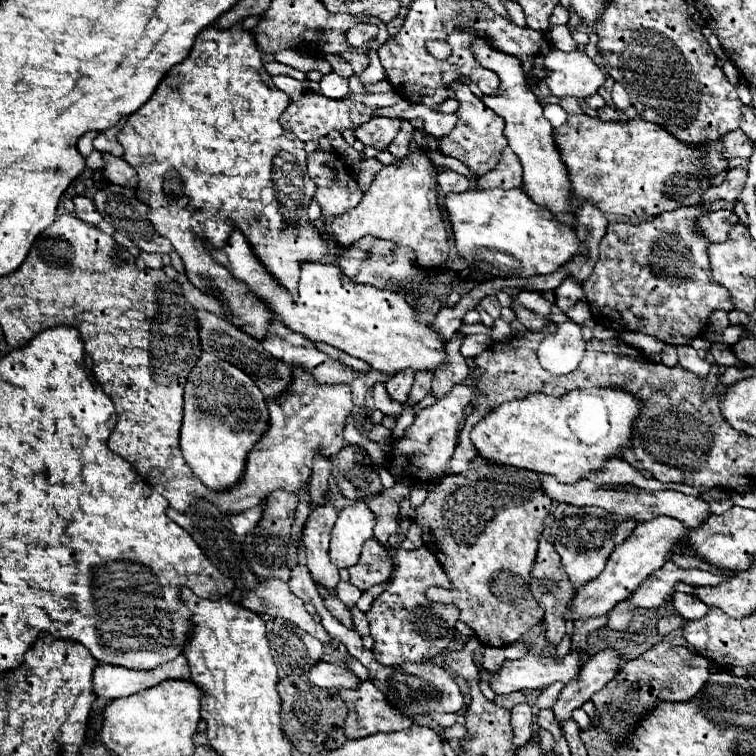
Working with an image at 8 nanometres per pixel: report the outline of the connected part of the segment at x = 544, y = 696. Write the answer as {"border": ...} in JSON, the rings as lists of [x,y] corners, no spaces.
{"border":[[[557,681],[555,685],[549,685],[549,687],[543,689],[543,693],[537,697],[535,705],[537,705],[539,709],[549,709],[549,707],[555,703],[555,699],[559,697],[561,689],[563,689],[563,685],[559,685],[559,681]]]}

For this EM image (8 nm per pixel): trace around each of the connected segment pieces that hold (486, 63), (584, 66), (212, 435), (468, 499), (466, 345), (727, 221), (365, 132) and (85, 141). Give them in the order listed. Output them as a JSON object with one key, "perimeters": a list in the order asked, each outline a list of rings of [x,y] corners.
{"perimeters":[[[[477,37],[471,43],[471,51],[479,65],[483,65],[489,71],[495,71],[499,77],[499,91],[495,95],[485,95],[483,103],[499,113],[505,119],[505,137],[509,141],[509,147],[515,151],[523,165],[523,189],[525,193],[537,203],[547,207],[561,223],[575,227],[575,215],[569,211],[571,201],[571,183],[567,175],[567,167],[561,161],[561,155],[555,147],[555,141],[551,137],[553,127],[543,117],[543,107],[539,99],[533,95],[527,75],[521,67],[521,61],[513,55],[497,51],[489,41]]],[[[553,49],[543,59],[543,67],[549,71],[547,77],[545,77],[545,83],[551,89],[551,93],[557,95],[557,97],[571,95],[571,97],[577,97],[577,99],[587,99],[589,95],[593,95],[605,83],[605,73],[591,61],[589,55],[585,55],[581,51],[565,53],[565,51]]],[[[203,351],[185,383],[181,453],[191,471],[213,491],[235,485],[243,475],[247,453],[267,427],[267,403],[253,379],[235,365]]],[[[485,463],[459,475],[447,475],[443,477],[443,481],[439,481],[439,485],[429,485],[425,503],[417,507],[415,523],[423,529],[423,543],[437,557],[439,565],[453,583],[450,590],[429,588],[427,598],[432,602],[457,605],[461,611],[461,621],[467,623],[475,631],[475,635],[491,647],[511,645],[543,619],[543,609],[531,597],[527,583],[539,545],[537,537],[543,531],[543,519],[549,515],[553,501],[537,487],[537,481],[537,473]]],[[[475,333],[475,335],[465,335],[461,343],[461,353],[465,357],[477,357],[487,345],[491,343],[491,337],[485,333]]],[[[721,209],[721,211],[713,211],[711,215],[707,215],[703,219],[703,225],[699,225],[699,231],[701,235],[707,235],[709,243],[713,241],[723,241],[727,237],[727,231],[729,227],[737,221],[737,215],[727,211],[727,209]]],[[[375,117],[369,123],[361,125],[355,129],[355,137],[357,141],[361,141],[367,147],[375,147],[375,149],[387,149],[395,135],[399,133],[399,119],[389,119],[389,117]]],[[[91,131],[91,133],[85,133],[81,139],[79,139],[79,143],[77,143],[77,149],[79,149],[79,153],[87,159],[93,151],[95,151],[95,147],[93,147],[93,139],[97,137],[97,133],[95,131]]]]}

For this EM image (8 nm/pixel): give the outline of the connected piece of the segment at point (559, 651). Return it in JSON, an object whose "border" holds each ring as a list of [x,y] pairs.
{"border":[[[569,621],[567,623],[567,635],[565,635],[565,639],[559,643],[556,649],[556,657],[563,658],[565,657],[571,650],[571,631],[573,631],[573,623]]]}

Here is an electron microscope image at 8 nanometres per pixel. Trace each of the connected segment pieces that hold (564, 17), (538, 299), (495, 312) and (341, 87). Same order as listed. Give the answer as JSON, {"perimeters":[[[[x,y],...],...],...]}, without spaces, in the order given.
{"perimeters":[[[[558,4],[551,15],[551,18],[549,20],[550,25],[562,25],[567,24],[569,20],[569,13],[566,8],[564,8],[562,5]]],[[[521,291],[519,293],[519,303],[523,307],[527,307],[529,311],[543,316],[549,322],[552,304],[541,293],[537,293],[537,291]]],[[[489,295],[489,297],[481,299],[479,305],[481,305],[493,319],[499,319],[499,315],[501,315],[501,305],[499,305],[499,301],[497,301],[495,295]]],[[[329,73],[329,75],[323,75],[323,79],[319,81],[321,85],[321,93],[329,99],[343,99],[347,93],[349,93],[349,87],[347,87],[347,79],[339,77],[337,73]]]]}

